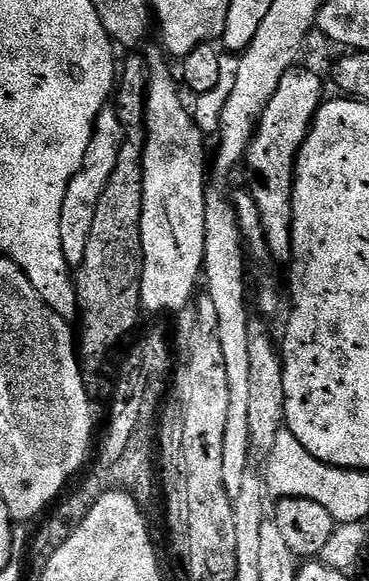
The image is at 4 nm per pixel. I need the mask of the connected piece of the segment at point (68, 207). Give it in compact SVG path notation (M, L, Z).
M105 107L97 115L89 145L85 151L85 159L77 175L73 175L65 191L65 201L61 203L61 247L65 251L67 264L72 267L79 266L85 259L85 243L89 243L89 231L93 231L93 215L97 211L98 201L101 200L101 191L105 191L105 183L109 175L113 175L113 167L117 167L117 155L122 142L121 121L117 119L114 108Z

